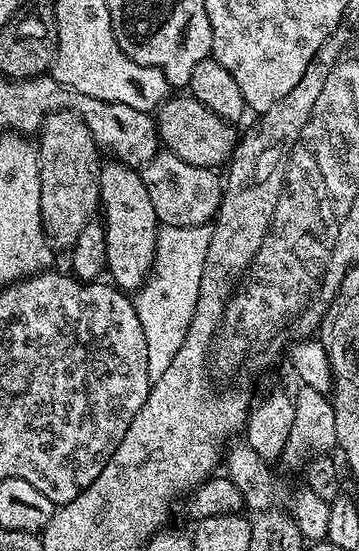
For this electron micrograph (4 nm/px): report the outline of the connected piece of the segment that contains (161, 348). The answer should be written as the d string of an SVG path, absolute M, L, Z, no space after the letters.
M212 223L199 226L171 226L166 224L157 230L157 257L153 271L142 288L132 297L139 322L143 322L143 336L147 338L147 370L156 378L166 373L171 358L179 354L183 338L191 326L195 306L199 302L199 282L203 278L203 262L207 258L207 246L211 246Z

